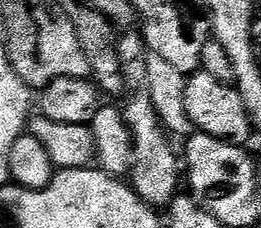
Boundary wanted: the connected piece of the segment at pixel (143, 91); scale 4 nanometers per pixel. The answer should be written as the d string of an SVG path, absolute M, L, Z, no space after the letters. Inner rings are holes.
M138 29L125 33L118 39L117 56L120 58L121 73L128 88L129 101L123 104L123 115L133 135L133 171L131 187L137 191L137 197L154 210L168 209L179 195L183 184L183 164L179 152L173 149L174 141L170 133L161 124L159 114L155 110L155 102L151 102L149 79L147 78L147 49L145 39ZM133 91L133 93L131 93Z

